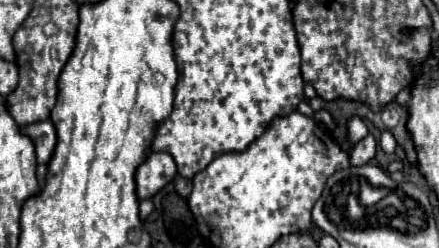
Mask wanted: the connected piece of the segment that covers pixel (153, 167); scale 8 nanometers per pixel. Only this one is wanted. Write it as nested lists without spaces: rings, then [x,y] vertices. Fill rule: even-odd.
[[[150,153],[136,171],[136,193],[140,199],[150,199],[156,191],[176,177],[176,163],[170,153]]]

